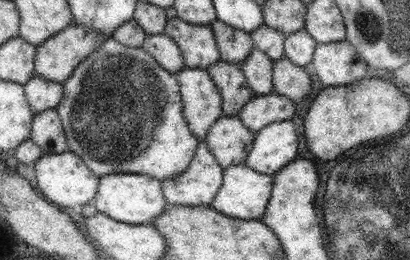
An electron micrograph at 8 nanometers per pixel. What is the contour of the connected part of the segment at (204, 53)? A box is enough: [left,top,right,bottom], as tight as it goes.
[164,16,221,70]

